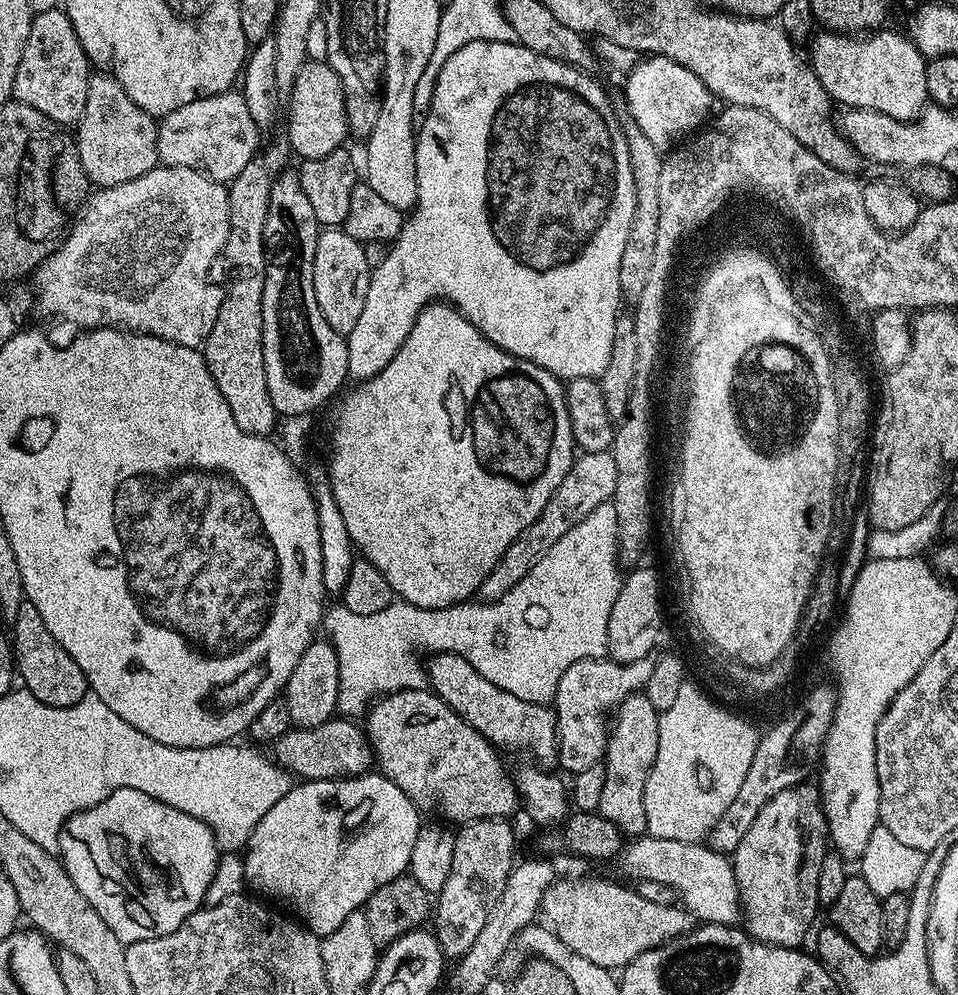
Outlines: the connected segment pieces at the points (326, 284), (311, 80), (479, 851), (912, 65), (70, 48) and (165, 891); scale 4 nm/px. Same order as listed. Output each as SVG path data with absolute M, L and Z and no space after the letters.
M325 227L314 250L314 298L318 298L318 310L322 310L326 322L330 322L334 330L341 334L354 330L354 322L364 313L371 277L372 269L366 266L364 246L339 227Z
M309 62L301 68L298 78L294 78L294 86L291 92L286 96L286 112L288 108L288 133L286 139L289 149L293 153L300 155L301 161L313 160L314 158L326 158L326 154L330 154L338 147L345 143L344 139L349 139L348 119L346 118L346 102L344 101L344 91L342 90L342 82L338 78L338 74L334 74L334 70L327 62Z
M507 819L474 820L455 833L450 872L435 897L434 915L430 920L445 957L462 957L470 946L474 946L474 938L478 938L482 926L486 926L486 918L490 918L494 902L498 902L502 890L506 890L506 878L517 859L516 836L508 824L511 823Z
M876 30L861 38L856 34L821 31L811 41L812 56L810 63L818 82L828 91L837 105L844 104L848 108L869 108L875 112L886 114L895 120L915 120L924 111L930 97L926 90L926 57L916 49L907 35L899 36L896 32Z
M63 7L35 13L32 18L30 38L26 38L26 46L22 50L22 62L18 62L18 74L14 74L13 97L23 104L34 106L34 110L46 114L46 118L50 118L58 125L72 126L80 119L82 110L86 106L89 75L90 61L82 50L82 42L78 42L74 34L74 26L64 13Z
M123 788L122 790L114 790L114 794L110 794L102 802L74 813L66 821L64 827L60 830L58 856L64 868L70 874L74 886L78 886L78 890L82 892L82 898L86 898L86 902L90 902L90 906L94 906L94 910L98 910L102 922L106 922L106 926L110 926L110 930L114 930L114 934L118 934L120 941L127 946L134 942L142 942L146 938L158 938L178 930L178 926L182 926L182 922L186 922L186 918L190 918L190 914L194 914L202 907L205 903L207 888L214 878L218 859L218 845L216 836L208 829L206 822L202 822L185 812L174 810L174 806L166 806L166 802L158 802L158 798L150 798L150 794L142 794L142 790Z

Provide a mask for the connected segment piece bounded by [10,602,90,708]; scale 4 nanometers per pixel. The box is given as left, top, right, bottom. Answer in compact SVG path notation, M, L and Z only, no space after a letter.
M25 602L18 610L16 619L11 621L10 628L14 667L22 684L24 680L23 687L34 694L38 702L65 708L74 706L83 696L89 695L89 680L82 670L78 670L78 662L74 662L74 658L70 658L70 654L66 654L66 650L62 650L58 642L54 642L54 634L46 630L46 622L42 622L42 614L38 614L34 605Z

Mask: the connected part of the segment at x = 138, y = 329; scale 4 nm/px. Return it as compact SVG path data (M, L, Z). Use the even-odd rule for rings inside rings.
M158 166L142 178L134 178L130 182L122 182L113 188L102 188L89 195L83 208L79 209L74 223L67 229L66 235L60 241L60 247L42 261L34 273L34 304L44 316L53 316L57 324L50 331L50 339L57 346L67 346L75 340L81 330L93 328L119 328L126 332L136 332L140 336L157 336L187 348L199 349L216 321L215 311L208 312L208 299L211 298L212 284L208 275L212 272L212 263L223 253L226 246L226 234L230 230L230 202L228 189L223 183L212 180L198 169L188 169L182 166Z

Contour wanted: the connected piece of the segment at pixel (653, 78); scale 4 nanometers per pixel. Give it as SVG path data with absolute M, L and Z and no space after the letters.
M648 56L641 59L627 73L626 80L628 85L624 88L624 96L628 99L627 115L638 126L638 130L642 130L642 134L646 134L646 138L650 138L650 142L654 142L654 146L661 150L671 149L679 136L687 137L695 133L713 111L712 91L701 80L694 78L686 66L670 62L670 58Z

